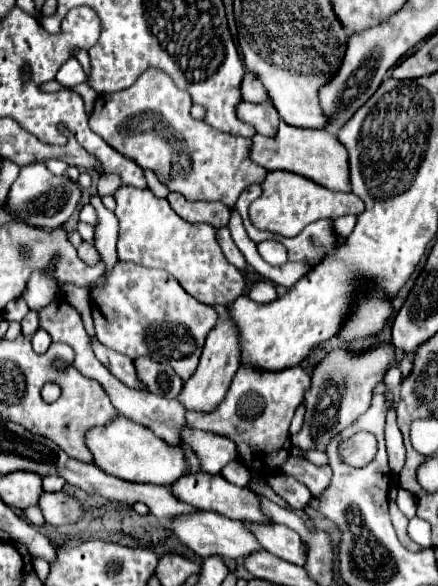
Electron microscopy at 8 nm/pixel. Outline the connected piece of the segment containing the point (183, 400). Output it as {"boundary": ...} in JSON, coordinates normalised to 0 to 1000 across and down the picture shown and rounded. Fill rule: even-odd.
{"boundary":[[[498,546],[493,556],[479,563],[461,608],[457,608],[457,621],[447,628],[447,635],[438,638],[438,645],[420,655],[406,683],[425,700],[447,700],[447,703],[479,703],[489,700],[507,683],[511,672],[539,638],[548,625],[548,563],[539,563],[539,553],[530,553],[530,546]]]}

